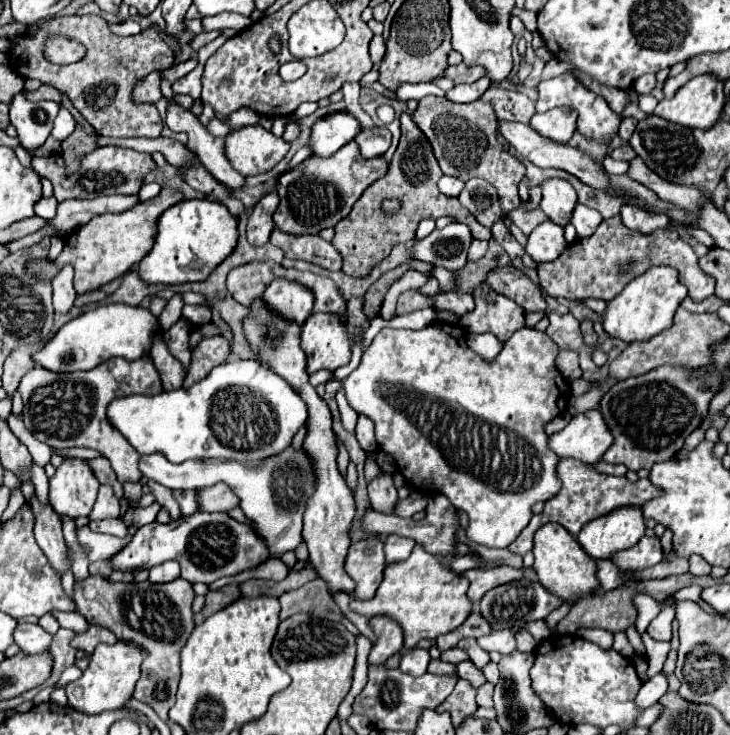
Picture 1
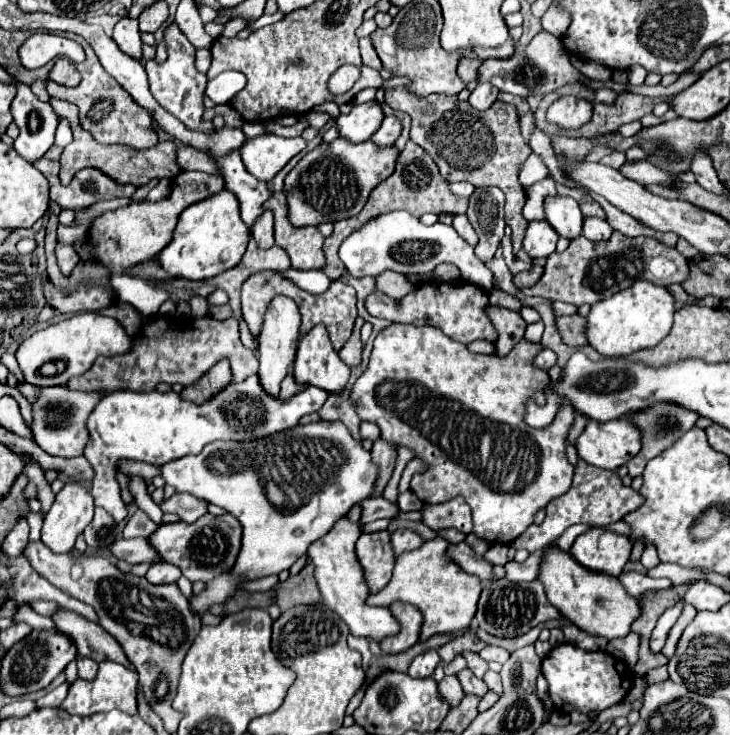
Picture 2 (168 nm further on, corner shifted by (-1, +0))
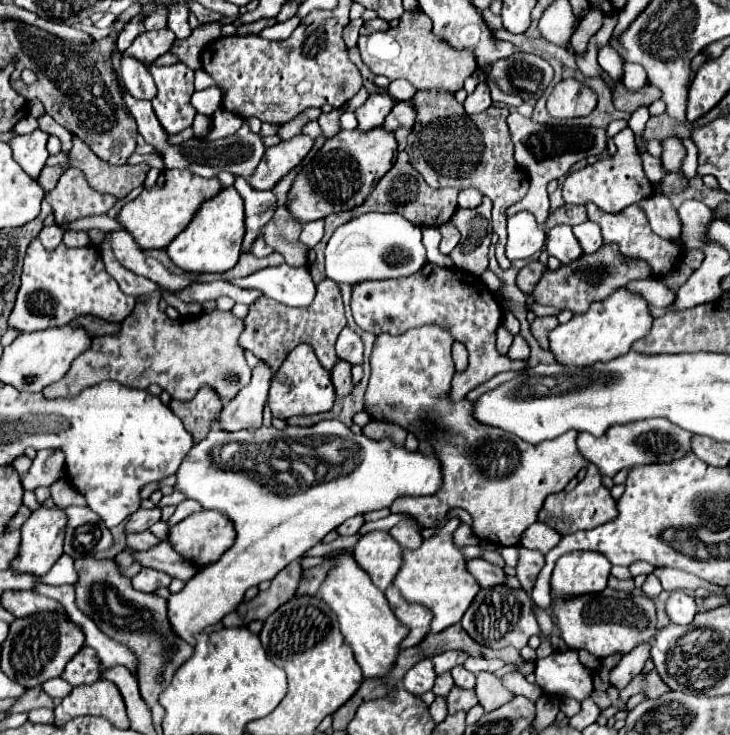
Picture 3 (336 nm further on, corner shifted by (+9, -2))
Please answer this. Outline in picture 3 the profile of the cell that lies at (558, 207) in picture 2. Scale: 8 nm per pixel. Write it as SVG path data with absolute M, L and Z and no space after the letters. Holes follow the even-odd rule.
M557 225L555 229L549 231L547 251L549 251L549 255L557 257L565 265L583 255L583 251L579 247L579 241L575 239L575 235L573 235L569 225Z

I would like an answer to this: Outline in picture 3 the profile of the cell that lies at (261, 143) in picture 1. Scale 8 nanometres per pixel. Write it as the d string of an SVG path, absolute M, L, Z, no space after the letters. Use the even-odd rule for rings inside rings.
M297 135L289 141L281 141L275 147L269 147L261 159L261 165L257 167L257 173L249 179L249 185L253 189L273 189L293 167L305 159L313 145L315 139Z

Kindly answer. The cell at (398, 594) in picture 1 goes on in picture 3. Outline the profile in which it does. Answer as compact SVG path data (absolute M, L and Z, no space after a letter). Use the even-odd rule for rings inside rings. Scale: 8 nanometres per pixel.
M453 517L441 529L437 529L435 537L425 539L419 549L405 549L403 565L393 581L393 585L403 593L407 601L421 603L433 611L431 633L439 633L449 625L459 623L465 609L471 605L473 597L481 589L467 569L465 555L453 543L453 531L459 527L459 523L461 523L459 517Z

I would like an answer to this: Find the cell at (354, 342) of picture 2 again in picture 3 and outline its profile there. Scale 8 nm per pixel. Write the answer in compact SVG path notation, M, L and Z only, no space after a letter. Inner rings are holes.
M339 361L333 367L331 381L333 381L333 387L335 387L335 395L337 397L349 395L351 389L353 389L353 385L351 385L351 365L347 361Z

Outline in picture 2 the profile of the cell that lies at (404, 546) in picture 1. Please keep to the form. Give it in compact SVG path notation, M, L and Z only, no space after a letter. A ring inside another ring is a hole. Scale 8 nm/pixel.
M397 529L395 533L391 533L391 545L393 545L395 555L413 551L413 549L421 547L421 543L423 543L421 537L411 529Z

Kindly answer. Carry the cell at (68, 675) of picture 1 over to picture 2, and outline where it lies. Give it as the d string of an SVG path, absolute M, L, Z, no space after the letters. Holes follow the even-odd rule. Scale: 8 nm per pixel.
M61 683L59 687L55 687L53 691L49 691L45 697L41 697L37 701L37 707L61 707L63 699L67 697L67 691L69 691L69 683Z

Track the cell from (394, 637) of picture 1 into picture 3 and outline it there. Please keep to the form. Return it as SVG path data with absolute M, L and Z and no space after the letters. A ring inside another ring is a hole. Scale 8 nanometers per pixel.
M393 585L385 591L385 597L387 597L389 607L393 609L395 617L397 617L403 625L407 625L407 627L411 629L409 639L405 639L401 647L405 649L405 647L415 647L415 645L419 645L419 643L425 639L425 635L429 633L429 629L431 629L431 619L433 619L431 611L429 611L427 607L419 605L419 603L407 603Z

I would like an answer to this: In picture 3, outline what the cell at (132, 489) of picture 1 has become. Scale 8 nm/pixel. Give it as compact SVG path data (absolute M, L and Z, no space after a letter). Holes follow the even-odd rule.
M145 531L145 533L131 533L127 537L127 543L131 545L131 549L135 551L149 551L151 547L159 545L159 539L151 533L151 531Z

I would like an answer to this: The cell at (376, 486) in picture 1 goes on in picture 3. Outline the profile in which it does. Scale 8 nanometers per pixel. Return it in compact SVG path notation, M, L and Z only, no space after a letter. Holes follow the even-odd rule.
M371 419L369 425L363 427L363 433L365 433L367 437L373 437L373 439L393 437L395 441L405 441L407 429L403 429L403 427L399 427L399 425L393 425L393 423L387 423L387 421L375 421L375 419Z

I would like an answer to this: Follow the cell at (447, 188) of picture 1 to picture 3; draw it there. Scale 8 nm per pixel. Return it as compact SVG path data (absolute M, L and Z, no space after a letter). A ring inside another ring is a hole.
M461 189L459 191L459 207L463 207L463 209L475 209L475 207L479 207L483 203L483 195L481 195L481 191L477 191L477 189Z

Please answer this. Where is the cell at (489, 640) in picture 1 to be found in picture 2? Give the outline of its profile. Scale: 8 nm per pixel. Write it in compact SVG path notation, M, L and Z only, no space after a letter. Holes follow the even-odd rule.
M487 645L481 653L479 653L485 661L499 661L499 663L505 663L509 659L509 651L503 649L503 647L493 647L493 645Z

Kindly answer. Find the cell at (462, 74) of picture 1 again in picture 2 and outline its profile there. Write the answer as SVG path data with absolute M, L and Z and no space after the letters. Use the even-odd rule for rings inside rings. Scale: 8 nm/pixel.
M543 29L533 37L533 41L525 53L513 55L511 59L487 59L487 61L483 61L481 67L477 69L477 83L491 83L499 91L507 91L507 93L521 95L521 97L527 97L531 93L547 95L565 83L573 83L575 73L577 73L577 69L571 65L569 55L561 51L559 39Z

